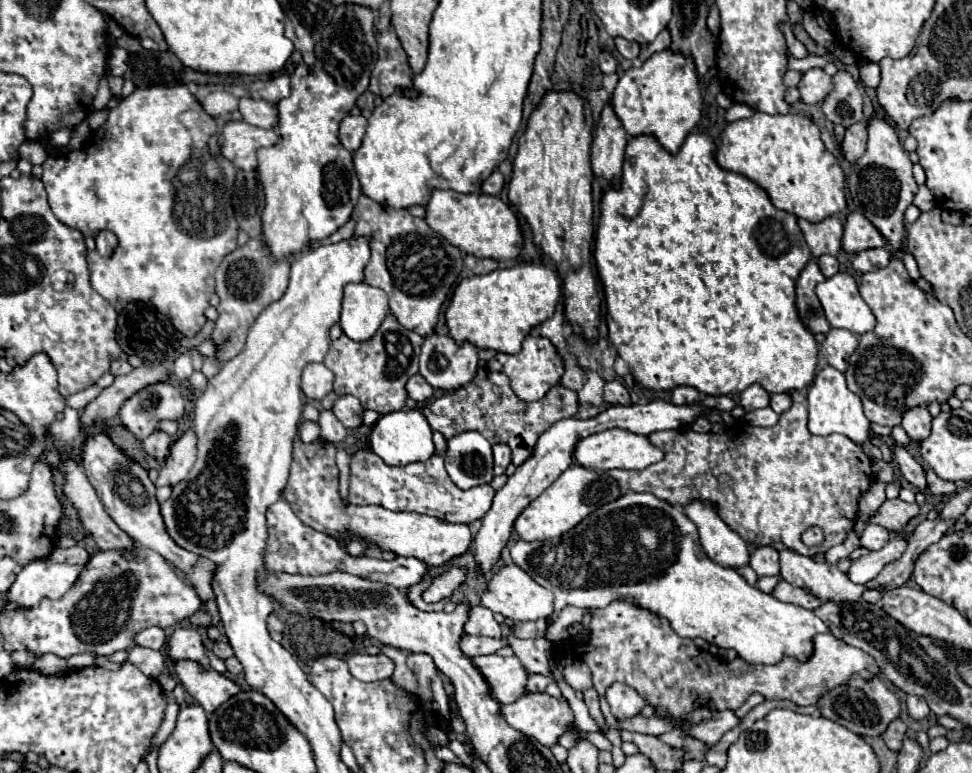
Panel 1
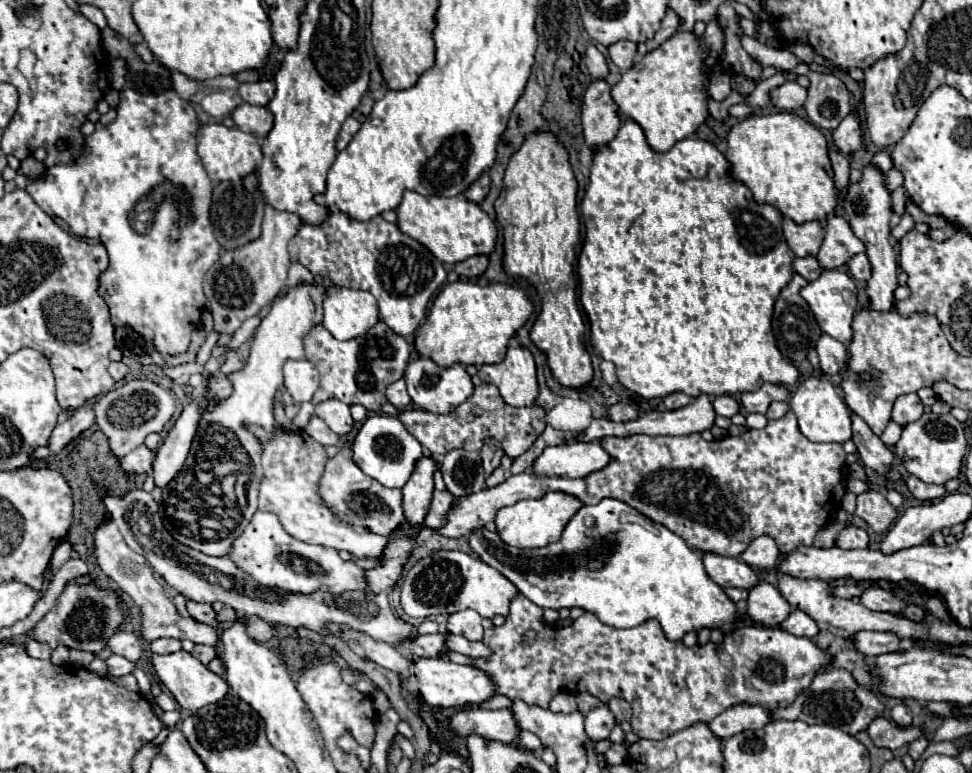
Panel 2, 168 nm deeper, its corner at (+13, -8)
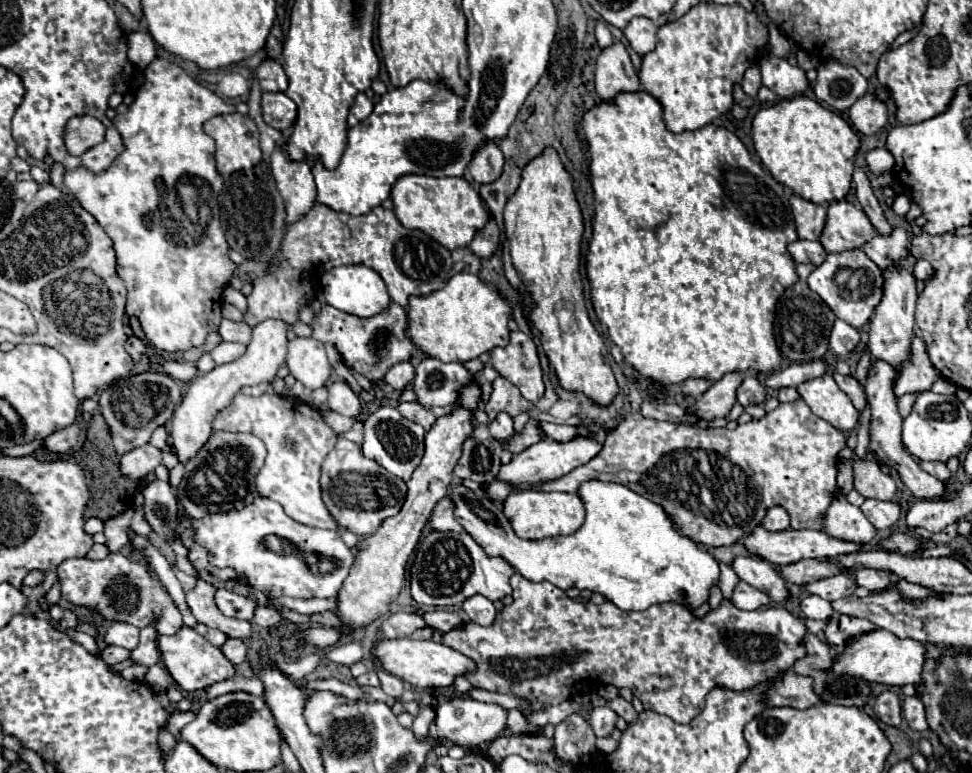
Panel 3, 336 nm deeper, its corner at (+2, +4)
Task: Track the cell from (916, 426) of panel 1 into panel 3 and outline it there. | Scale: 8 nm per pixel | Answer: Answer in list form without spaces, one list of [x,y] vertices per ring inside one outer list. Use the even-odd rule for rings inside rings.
[[[914,336],[912,350],[910,350],[910,362],[904,364],[902,374],[898,378],[898,384],[894,388],[896,398],[904,396],[906,392],[922,392],[930,390],[934,380],[938,378],[938,370],[928,358],[926,342],[920,336]]]

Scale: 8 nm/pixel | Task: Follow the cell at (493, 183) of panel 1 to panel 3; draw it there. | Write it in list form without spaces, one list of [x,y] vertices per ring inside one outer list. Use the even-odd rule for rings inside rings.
[[[486,140],[474,152],[474,158],[470,160],[468,170],[476,184],[488,184],[488,182],[494,182],[498,174],[502,174],[502,166],[504,166],[504,156],[498,144]]]

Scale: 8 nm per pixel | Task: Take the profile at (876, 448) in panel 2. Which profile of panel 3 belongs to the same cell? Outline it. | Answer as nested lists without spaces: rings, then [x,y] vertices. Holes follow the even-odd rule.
[[[832,372],[832,378],[836,380],[836,384],[840,386],[842,392],[848,394],[848,398],[852,400],[852,404],[862,412],[864,406],[866,406],[866,396],[864,396],[864,390],[862,386],[858,384],[858,380],[854,376],[842,376],[838,372]]]

